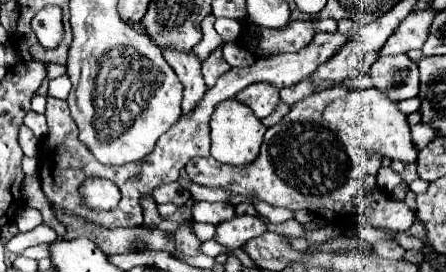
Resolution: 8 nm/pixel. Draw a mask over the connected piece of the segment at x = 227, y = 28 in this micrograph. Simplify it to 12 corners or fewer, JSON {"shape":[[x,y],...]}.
{"shape":[[219,17],[215,29],[223,41],[241,37],[241,23],[237,19]]}

